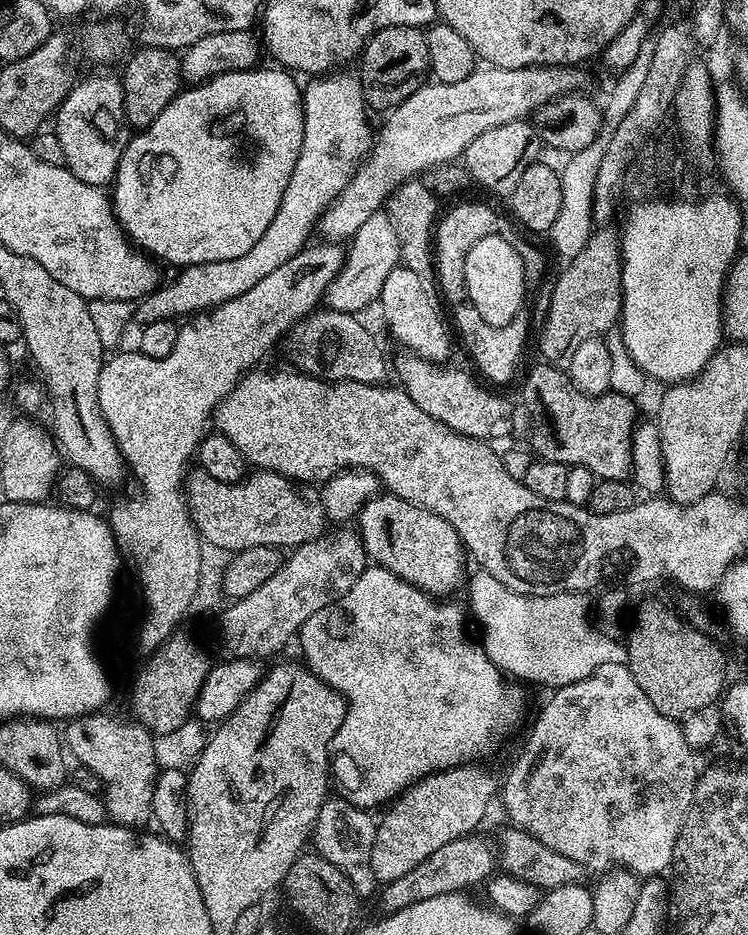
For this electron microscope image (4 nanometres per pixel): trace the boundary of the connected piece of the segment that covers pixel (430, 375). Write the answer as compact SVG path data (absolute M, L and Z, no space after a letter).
M407 350L399 354L401 356L394 360L394 376L400 379L397 380L399 387L404 389L414 406L418 406L418 410L426 410L430 418L450 426L469 440L480 439L484 427L500 422L505 407L503 400L496 396L487 396L483 392L485 385L471 371L468 373L460 368L444 368L448 366L423 360L421 356L414 356Z

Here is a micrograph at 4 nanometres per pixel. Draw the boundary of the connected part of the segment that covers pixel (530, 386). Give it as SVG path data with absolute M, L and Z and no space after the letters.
M540 362L524 384L524 396L532 411L531 451L541 460L569 466L586 466L586 470L595 474L597 480L628 480L632 475L632 429L638 423L636 408L632 405L635 403L629 397L611 390L602 396L588 396L585 392L579 392L567 375L556 368L559 367Z

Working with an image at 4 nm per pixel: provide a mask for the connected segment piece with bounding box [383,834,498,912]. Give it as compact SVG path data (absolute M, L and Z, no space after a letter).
M469 834L458 837L454 842L446 842L446 846L434 850L430 858L418 862L418 866L414 866L410 874L402 874L402 878L385 883L383 885L385 909L388 912L397 912L411 904L427 904L430 898L438 898L438 894L463 893L464 888L472 888L480 883L483 885L493 875L492 867L495 864L497 867L498 852L479 836Z

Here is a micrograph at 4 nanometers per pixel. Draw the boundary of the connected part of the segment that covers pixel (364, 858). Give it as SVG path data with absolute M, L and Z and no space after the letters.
M339 794L329 795L318 818L314 829L315 851L326 861L330 862L350 882L350 886L357 890L377 887L378 881L372 869L372 855L374 854L374 838L376 837L377 821L372 820L371 811L354 806L349 800Z

